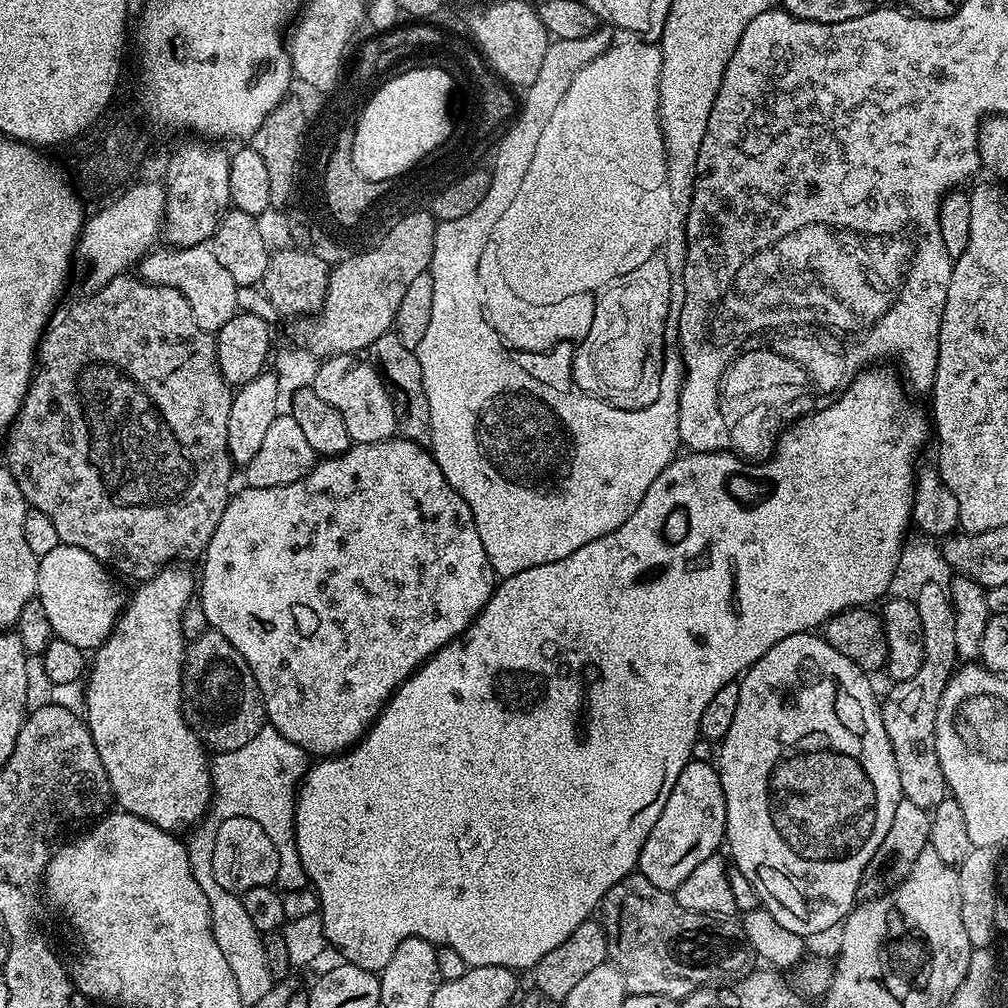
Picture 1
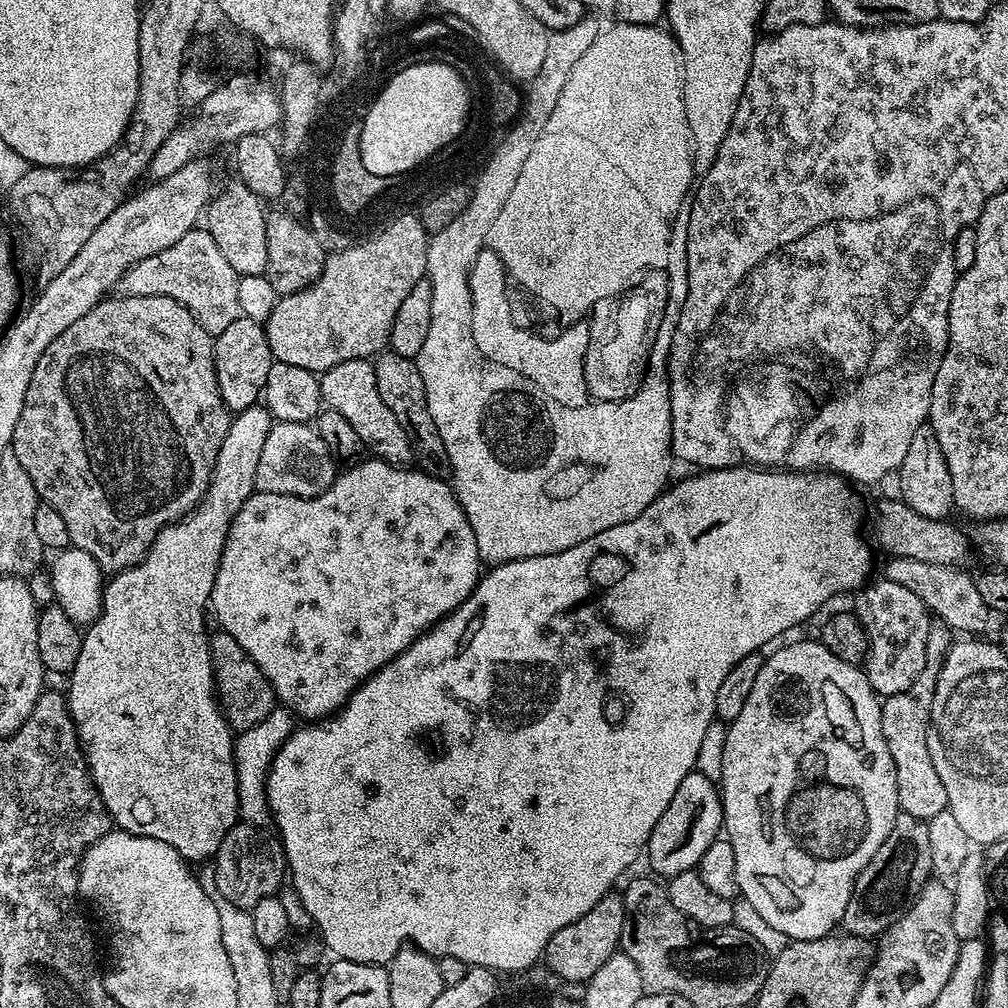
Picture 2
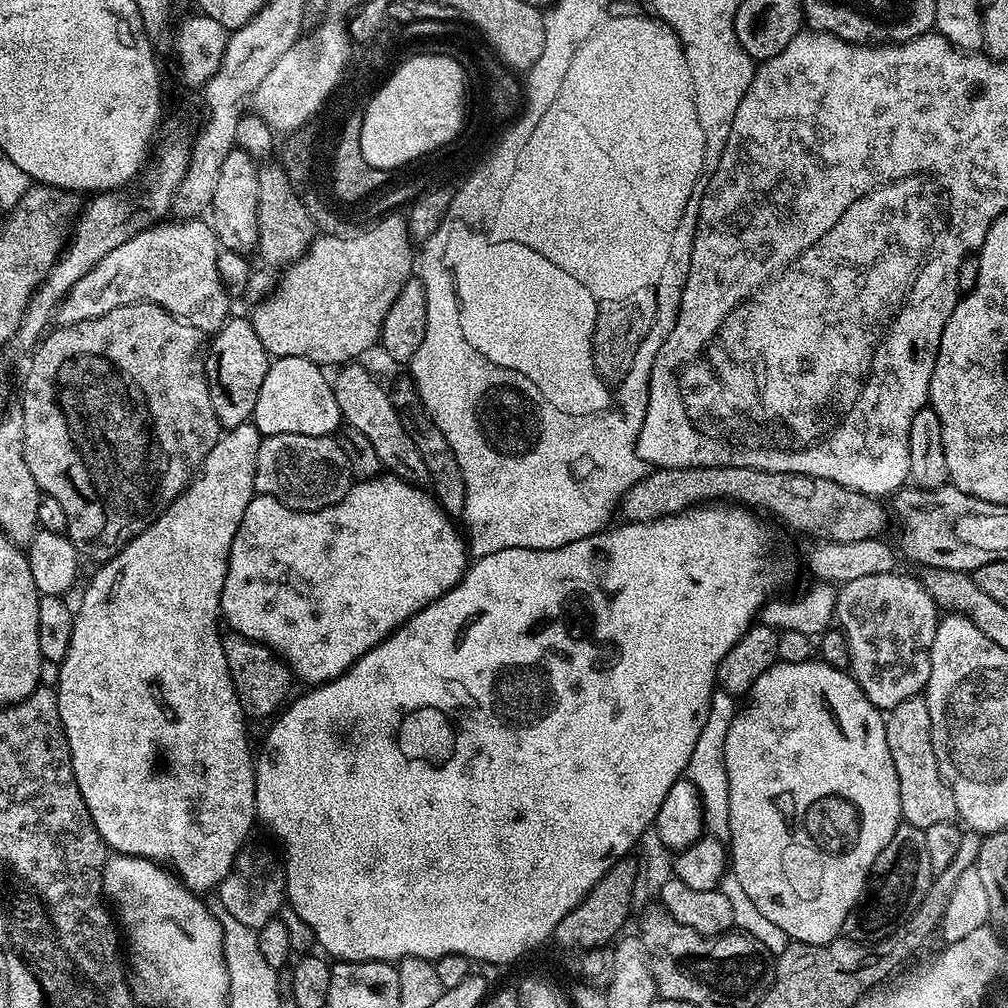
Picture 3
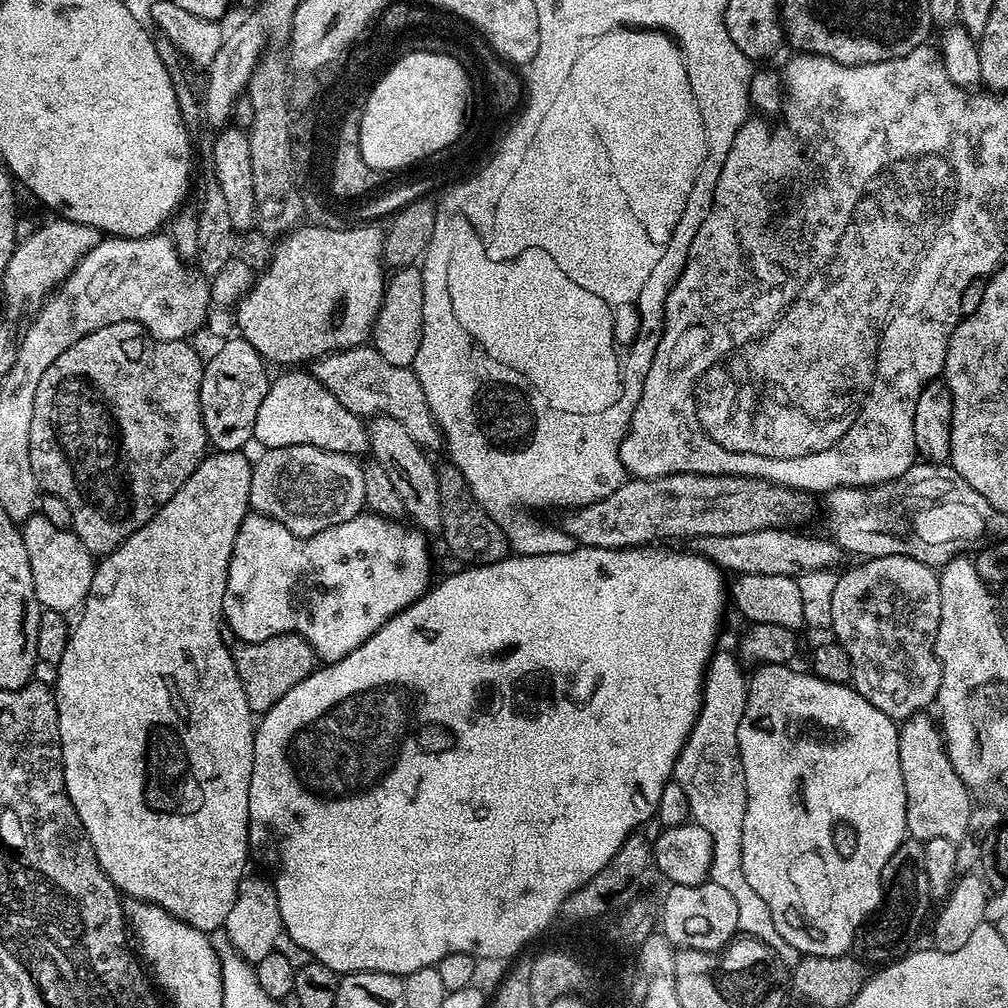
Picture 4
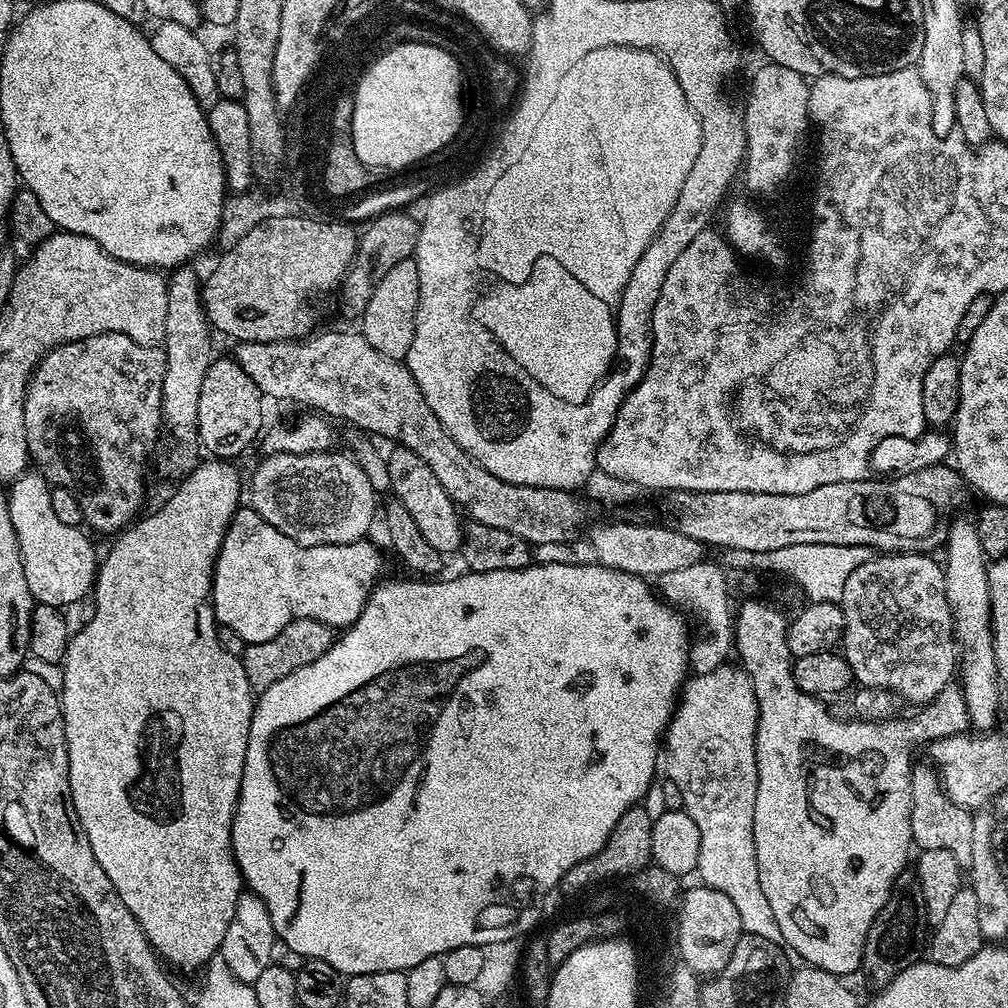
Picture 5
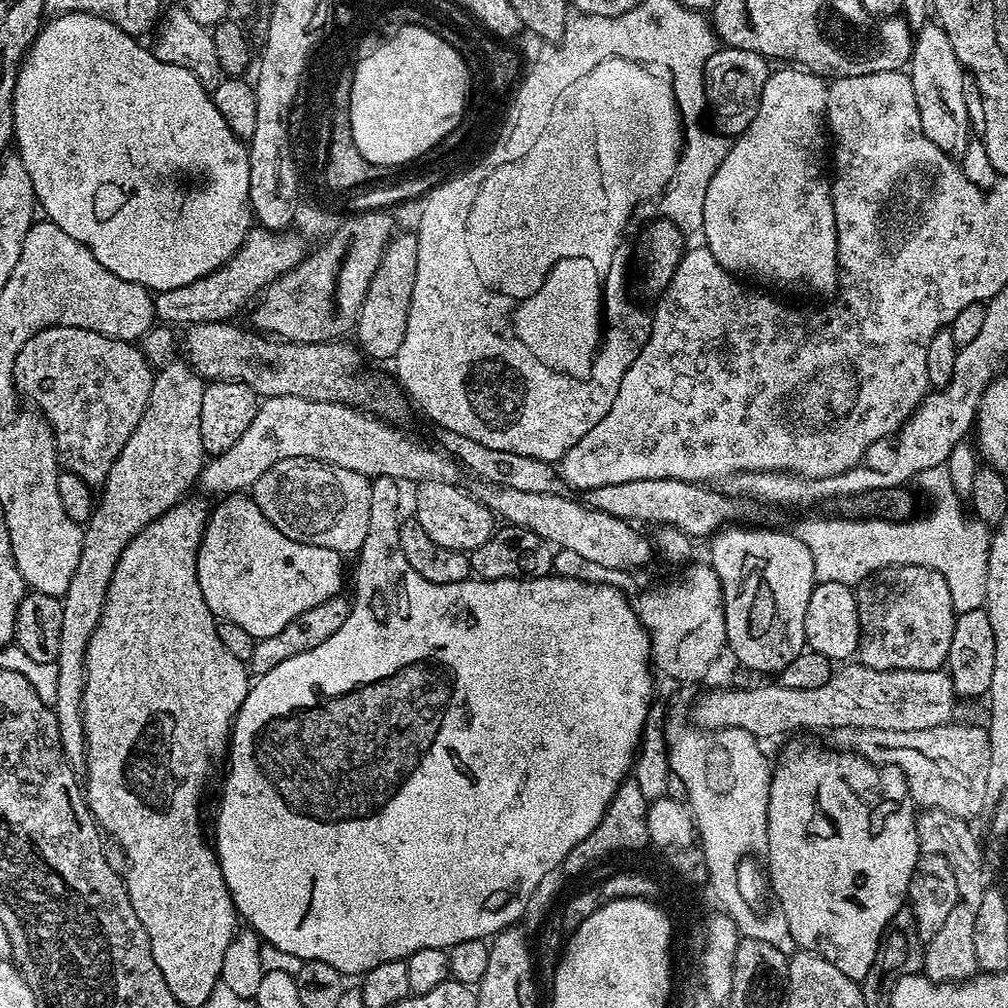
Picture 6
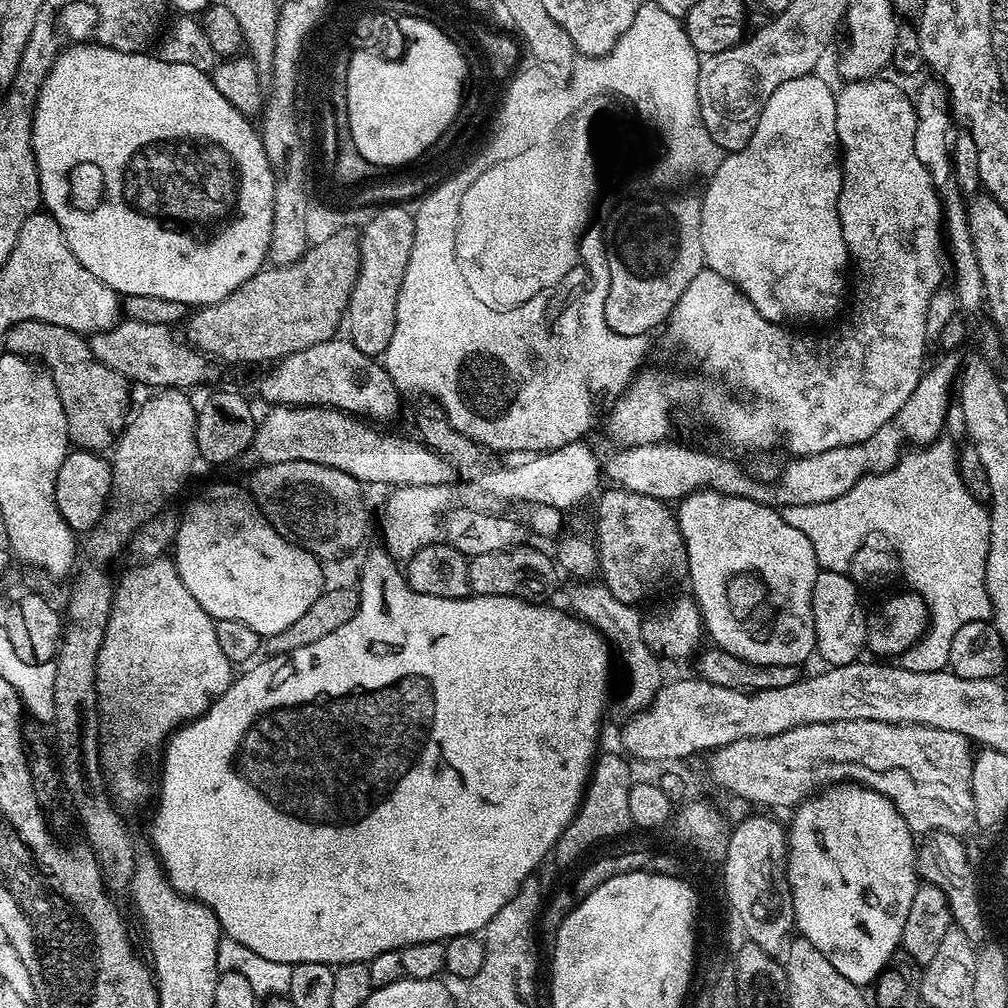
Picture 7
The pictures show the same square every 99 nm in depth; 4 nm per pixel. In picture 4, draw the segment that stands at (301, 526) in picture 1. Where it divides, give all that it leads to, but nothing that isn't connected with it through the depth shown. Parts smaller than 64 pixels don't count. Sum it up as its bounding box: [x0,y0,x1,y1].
[222,510,433,661]

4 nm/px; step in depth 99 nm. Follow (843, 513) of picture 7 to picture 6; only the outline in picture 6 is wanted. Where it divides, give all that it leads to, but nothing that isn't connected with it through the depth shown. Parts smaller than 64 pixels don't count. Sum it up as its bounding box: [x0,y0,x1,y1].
[794,466,989,613]

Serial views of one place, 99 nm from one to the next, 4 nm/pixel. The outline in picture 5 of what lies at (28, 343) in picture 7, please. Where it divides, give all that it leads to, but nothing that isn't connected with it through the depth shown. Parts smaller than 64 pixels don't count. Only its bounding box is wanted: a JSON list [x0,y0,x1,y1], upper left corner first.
[24,332,166,533]

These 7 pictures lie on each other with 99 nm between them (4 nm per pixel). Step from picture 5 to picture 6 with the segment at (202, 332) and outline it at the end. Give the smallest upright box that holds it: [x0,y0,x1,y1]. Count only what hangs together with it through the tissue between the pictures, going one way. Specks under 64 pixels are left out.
[54,359,206,774]

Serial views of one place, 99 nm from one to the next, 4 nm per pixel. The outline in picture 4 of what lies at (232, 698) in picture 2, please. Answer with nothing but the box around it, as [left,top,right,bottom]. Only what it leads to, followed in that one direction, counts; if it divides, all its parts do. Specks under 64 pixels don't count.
[232,632,318,714]

